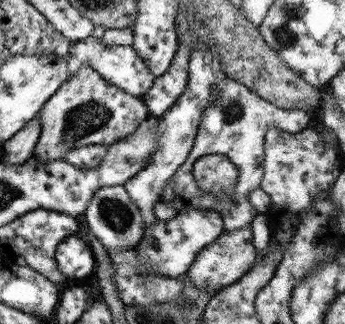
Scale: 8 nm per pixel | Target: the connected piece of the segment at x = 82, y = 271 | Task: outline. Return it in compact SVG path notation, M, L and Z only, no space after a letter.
M78 234L70 235L57 247L55 252L56 264L62 276L67 278L87 278L92 274L96 262L92 256L91 246L88 246Z

